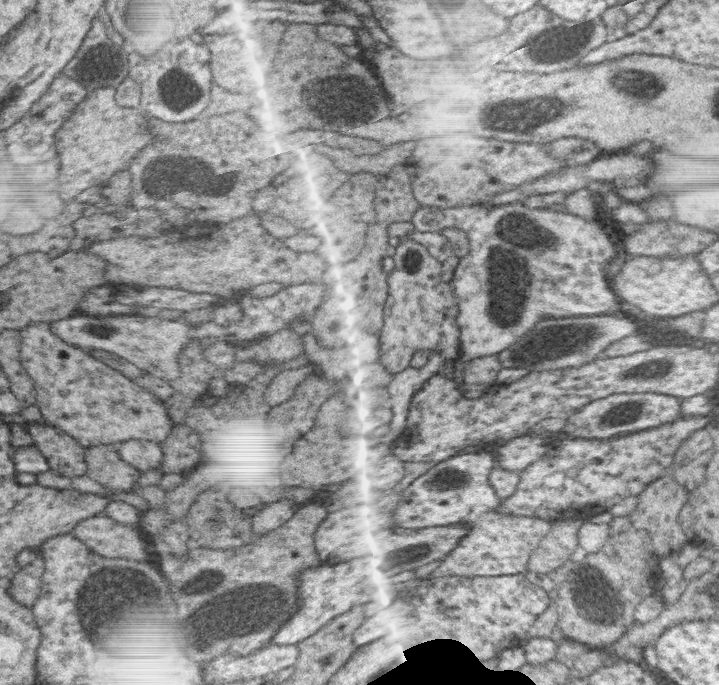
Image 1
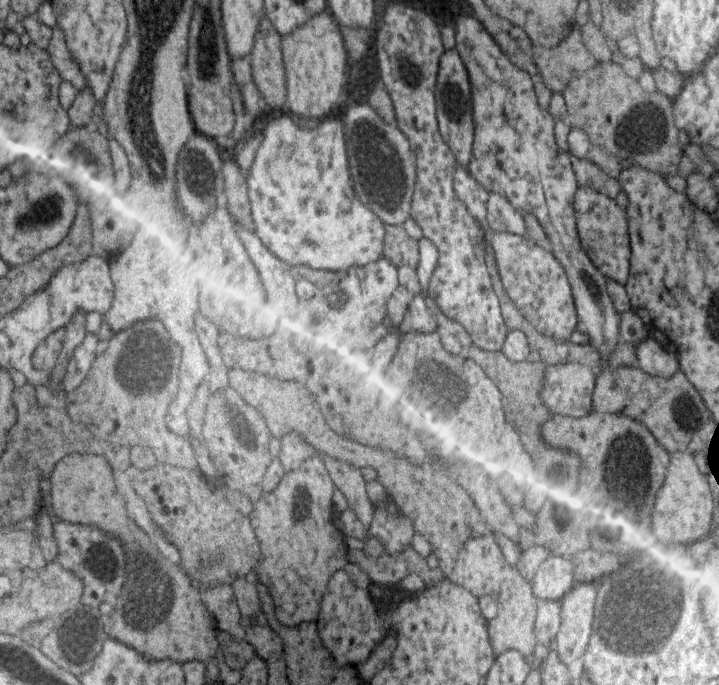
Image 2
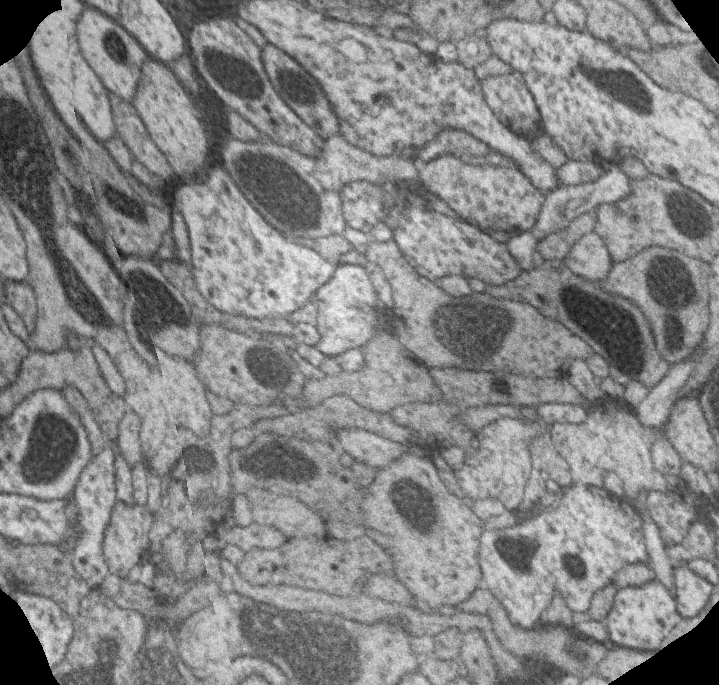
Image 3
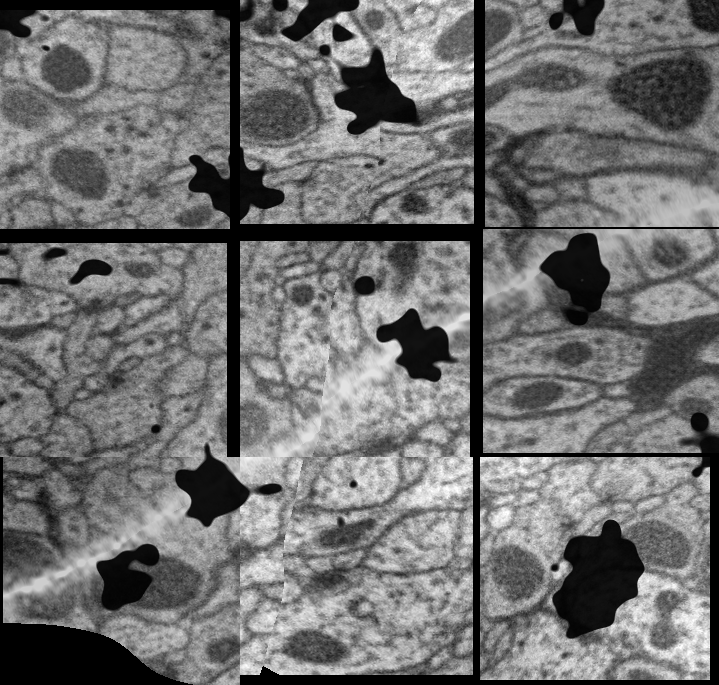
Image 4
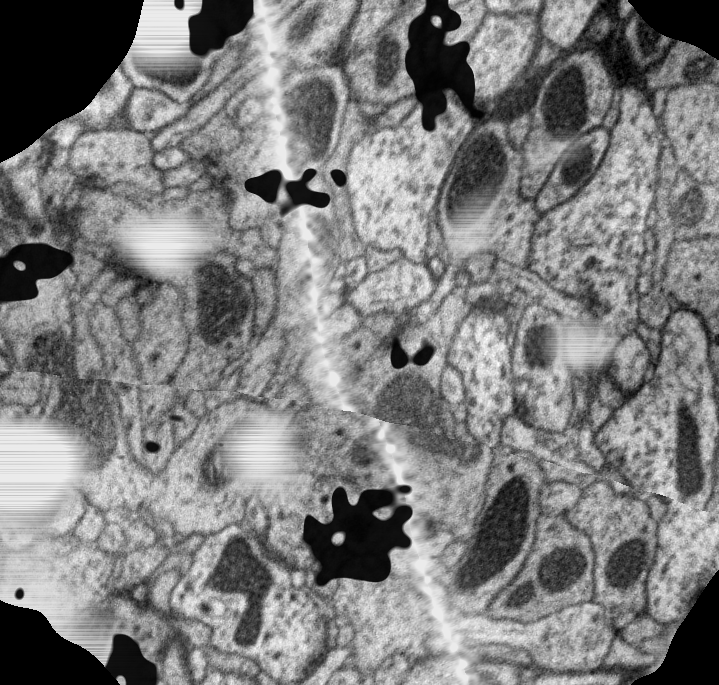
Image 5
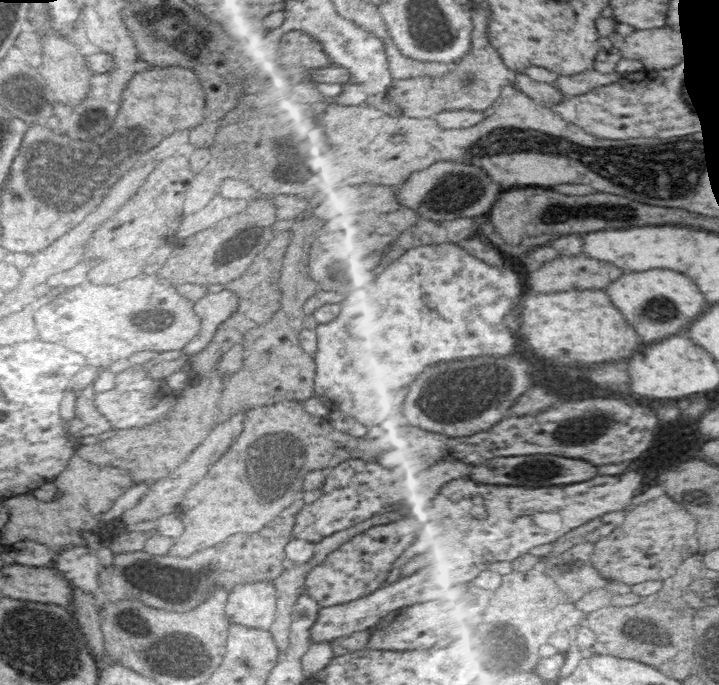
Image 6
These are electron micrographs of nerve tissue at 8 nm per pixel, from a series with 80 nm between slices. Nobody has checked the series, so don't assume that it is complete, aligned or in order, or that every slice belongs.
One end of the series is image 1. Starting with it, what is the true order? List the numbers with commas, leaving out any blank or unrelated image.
1, 4, 2, 6, 3, 5

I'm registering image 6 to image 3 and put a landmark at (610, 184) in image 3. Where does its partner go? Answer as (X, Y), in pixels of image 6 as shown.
(291, 672)

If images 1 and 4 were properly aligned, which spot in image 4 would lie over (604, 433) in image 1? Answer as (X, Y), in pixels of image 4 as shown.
(508, 418)

